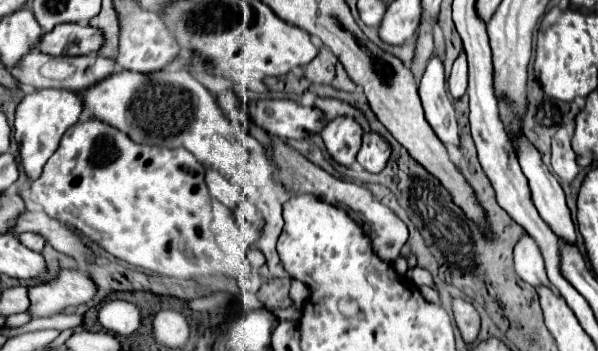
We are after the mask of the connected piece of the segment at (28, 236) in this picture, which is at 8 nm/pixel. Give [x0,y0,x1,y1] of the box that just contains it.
[18,232,44,252]

